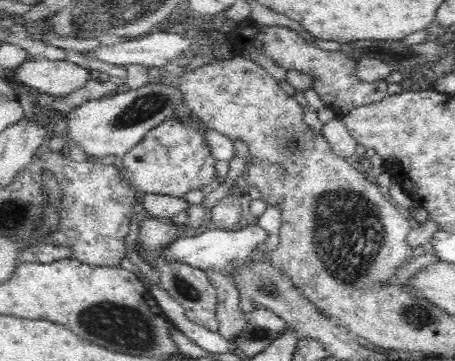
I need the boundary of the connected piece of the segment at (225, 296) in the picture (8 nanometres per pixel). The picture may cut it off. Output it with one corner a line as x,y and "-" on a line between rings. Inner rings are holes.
210,270
206,272
211,284
217,293
217,318
219,330
217,333
235,343
235,340
246,329
247,321
245,314
239,308
241,294
231,279
223,274

